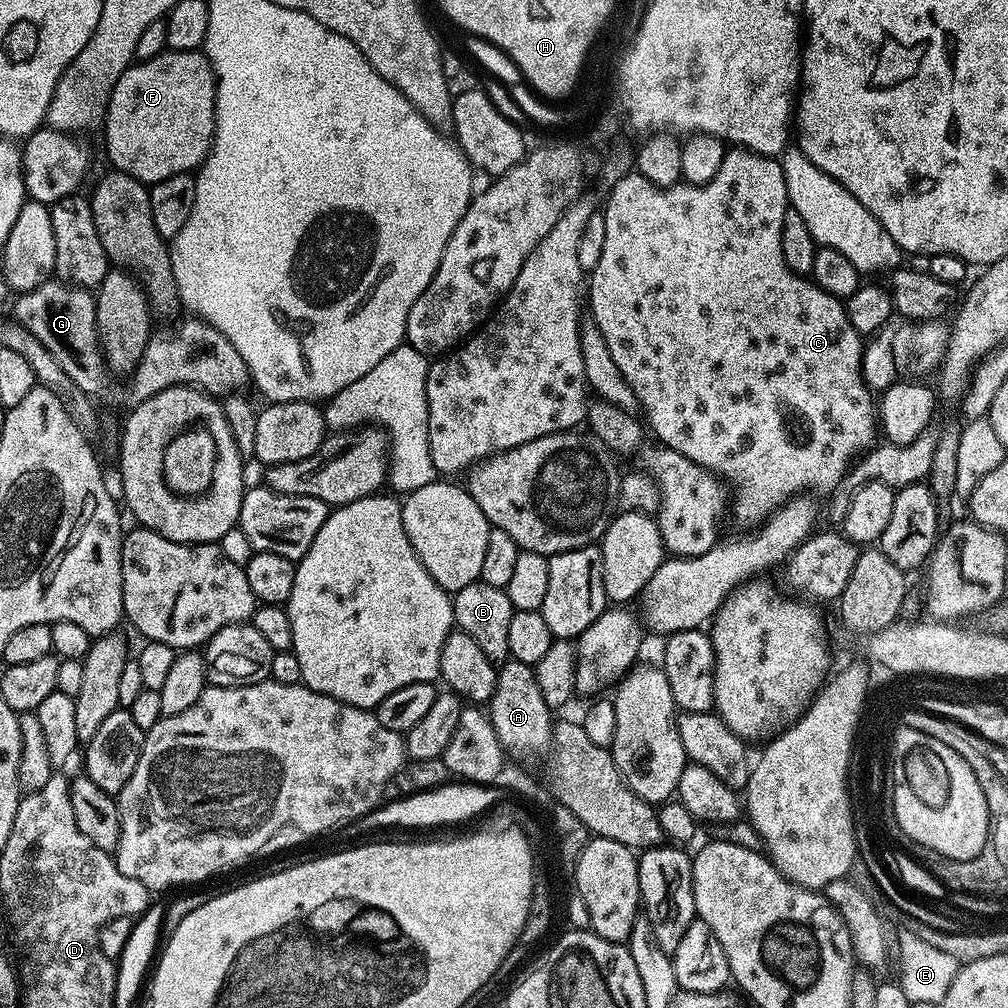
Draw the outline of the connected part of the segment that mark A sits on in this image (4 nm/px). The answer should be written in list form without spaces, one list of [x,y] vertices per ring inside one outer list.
[[[509,659],[497,671],[495,693],[488,703],[491,725],[494,726],[499,742],[507,755],[516,758],[532,758],[551,747],[552,710],[543,701],[538,687],[535,669],[526,663]]]

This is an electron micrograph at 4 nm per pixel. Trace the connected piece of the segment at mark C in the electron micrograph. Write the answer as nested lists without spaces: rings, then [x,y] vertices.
[[[732,146],[725,151],[718,174],[705,184],[681,182],[669,188],[659,188],[633,170],[607,189],[606,196],[608,205],[602,208],[606,242],[602,245],[598,266],[594,266],[586,280],[586,304],[592,307],[591,323],[602,330],[602,338],[606,338],[614,363],[634,390],[634,398],[639,411],[644,411],[643,419],[651,435],[653,432],[663,447],[678,450],[678,454],[690,458],[690,462],[709,468],[725,481],[733,480],[737,484],[736,505],[733,508],[731,505],[730,512],[748,524],[744,526],[763,521],[781,504],[808,490],[804,488],[811,484],[824,494],[831,493],[857,457],[873,447],[875,436],[878,436],[878,408],[862,374],[866,344],[858,330],[850,326],[845,301],[826,294],[826,290],[812,283],[811,279],[794,274],[782,258],[782,218],[790,210],[790,205],[779,159]]]

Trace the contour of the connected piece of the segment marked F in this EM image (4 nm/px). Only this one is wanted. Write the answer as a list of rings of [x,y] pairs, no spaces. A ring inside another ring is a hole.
[[[165,50],[154,58],[133,63],[118,78],[108,97],[102,117],[104,148],[112,159],[111,167],[125,172],[145,186],[151,186],[174,174],[195,173],[212,148],[216,129],[216,75],[203,51]]]

